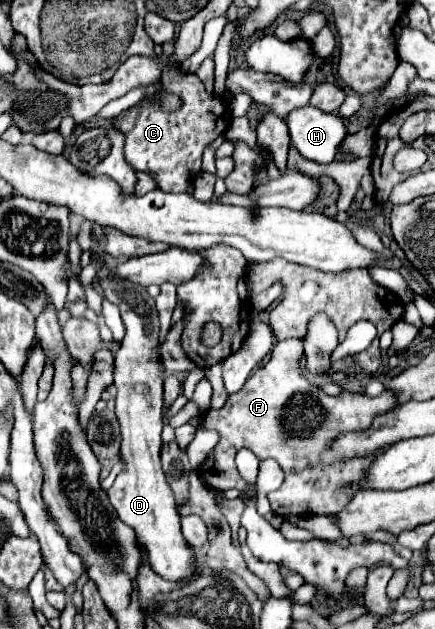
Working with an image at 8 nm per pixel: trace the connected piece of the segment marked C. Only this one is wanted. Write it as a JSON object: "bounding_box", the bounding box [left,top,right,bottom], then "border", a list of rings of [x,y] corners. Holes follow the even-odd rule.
{"bounding_box":[111,63,231,193],"border":[[[173,63],[165,65],[159,81],[163,85],[159,93],[143,97],[141,103],[123,111],[111,121],[111,127],[125,135],[125,161],[133,169],[153,175],[165,193],[193,193],[193,179],[201,171],[203,149],[227,131],[231,109],[219,95],[209,95],[197,75],[181,73]],[[165,93],[173,93],[181,99],[177,111],[165,111],[159,105]]]}

